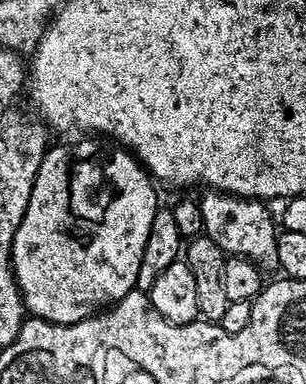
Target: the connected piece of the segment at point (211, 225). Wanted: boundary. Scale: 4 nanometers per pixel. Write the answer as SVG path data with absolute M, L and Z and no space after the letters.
M218 191L204 192L204 197L198 198L198 204L201 216L204 220L203 233L209 239L213 239L213 243L217 243L217 247L221 247L224 253L237 257L249 259L260 269L270 271L270 269L278 270L278 237L280 230L277 228L277 221L271 218L271 213L264 202L258 201L256 197L235 197L231 193L221 193Z

